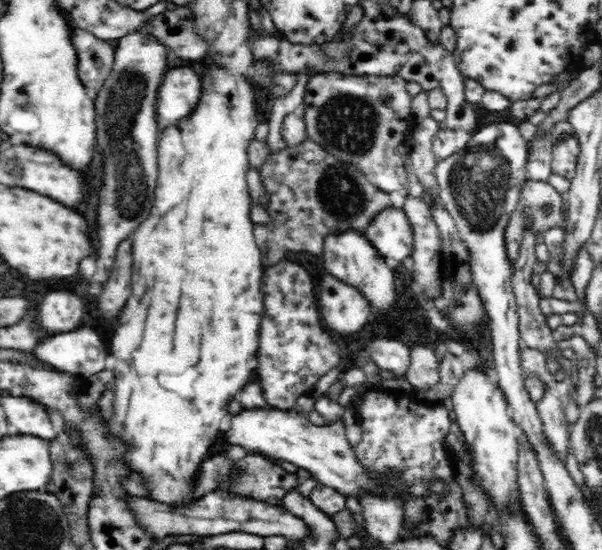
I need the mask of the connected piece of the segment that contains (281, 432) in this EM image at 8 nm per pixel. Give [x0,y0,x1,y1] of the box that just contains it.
[226,407,377,496]

